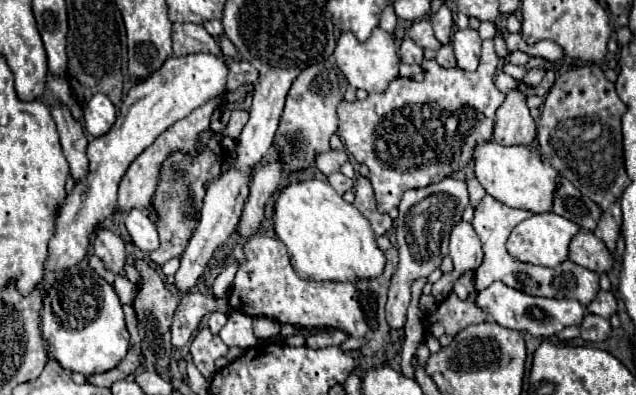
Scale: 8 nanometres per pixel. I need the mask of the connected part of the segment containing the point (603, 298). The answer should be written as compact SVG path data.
M601 290L597 294L597 298L587 306L587 310L591 314L599 314L603 318L611 318L617 312L617 300L615 300L615 296L611 292L603 292Z

